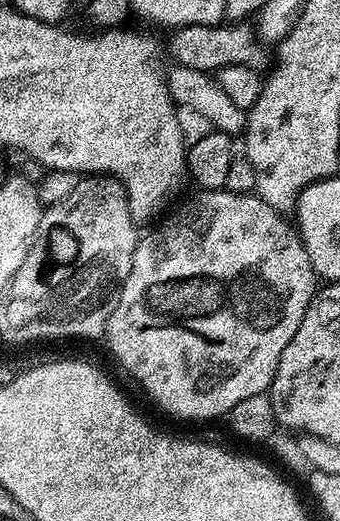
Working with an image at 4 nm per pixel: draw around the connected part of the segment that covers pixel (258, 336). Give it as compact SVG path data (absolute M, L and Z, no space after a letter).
M198 190L195 193L191 200L184 201L178 209L175 207L161 223L147 231L151 231L147 236L145 233L139 239L132 254L132 270L122 283L116 310L112 310L106 323L104 341L110 347L111 354L122 363L123 370L168 415L179 416L182 420L214 420L217 416L225 417L230 413L236 402L263 395L269 389L276 374L276 366L280 366L280 354L284 354L284 346L292 342L296 330L300 330L300 322L304 322L308 306L314 301L316 277L308 262L308 250L304 250L302 237L292 227L291 221L289 224L286 221L289 219L283 213L268 206L268 202L264 202L257 194L236 194L225 190Z

